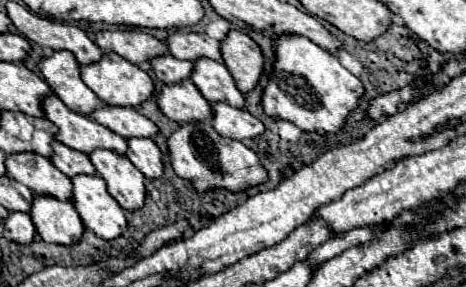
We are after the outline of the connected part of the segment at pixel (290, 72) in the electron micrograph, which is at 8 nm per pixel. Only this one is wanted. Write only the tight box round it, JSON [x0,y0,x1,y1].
[262,34,364,134]

